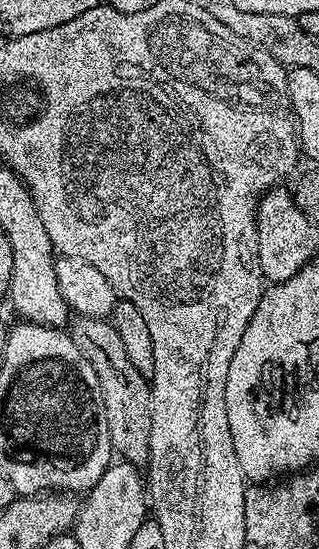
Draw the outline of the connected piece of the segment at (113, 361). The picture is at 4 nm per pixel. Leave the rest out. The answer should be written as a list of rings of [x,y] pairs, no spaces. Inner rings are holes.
[[[72,316],[69,332],[77,351],[89,359],[89,367],[97,371],[97,383],[101,383],[101,399],[105,403],[105,419],[109,423],[109,439],[112,450],[122,460],[136,467],[146,466],[151,459],[149,431],[151,430],[151,386],[148,378],[133,367],[133,362],[121,344],[110,320],[101,317]]]

